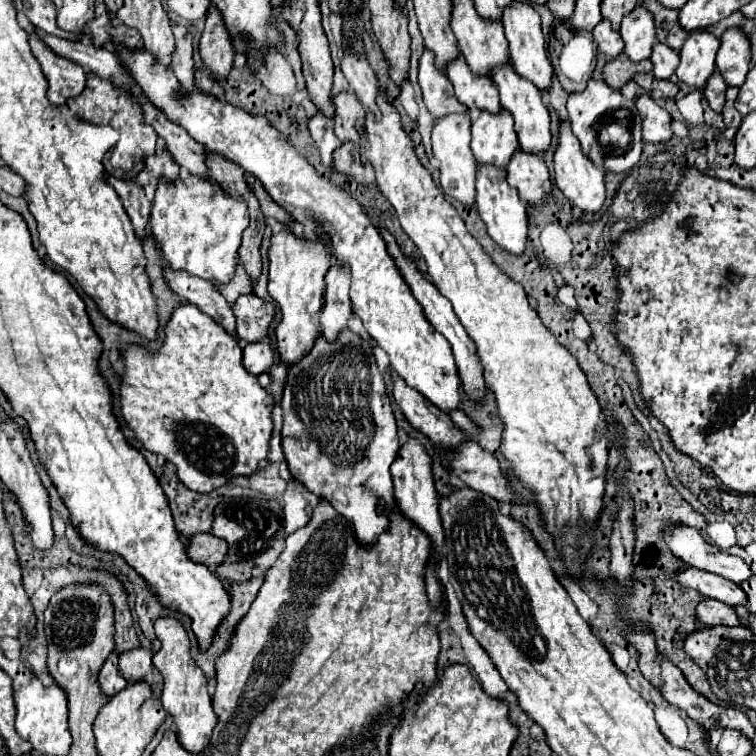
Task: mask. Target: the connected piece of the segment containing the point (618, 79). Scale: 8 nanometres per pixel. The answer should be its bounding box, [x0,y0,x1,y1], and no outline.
[603,53,651,89]

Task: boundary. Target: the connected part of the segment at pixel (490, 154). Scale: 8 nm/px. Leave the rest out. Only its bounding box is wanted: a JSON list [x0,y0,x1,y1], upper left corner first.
[471,109,517,167]

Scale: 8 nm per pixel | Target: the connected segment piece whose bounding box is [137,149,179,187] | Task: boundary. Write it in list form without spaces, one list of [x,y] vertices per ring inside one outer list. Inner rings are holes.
[[[167,149],[163,153],[155,153],[153,157],[145,157],[145,167],[137,175],[137,183],[145,187],[153,177],[165,177],[167,181],[173,181],[175,177],[179,177],[179,165],[173,161]]]

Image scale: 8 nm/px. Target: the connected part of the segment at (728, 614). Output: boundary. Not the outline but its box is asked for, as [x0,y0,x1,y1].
[697,599,745,627]

